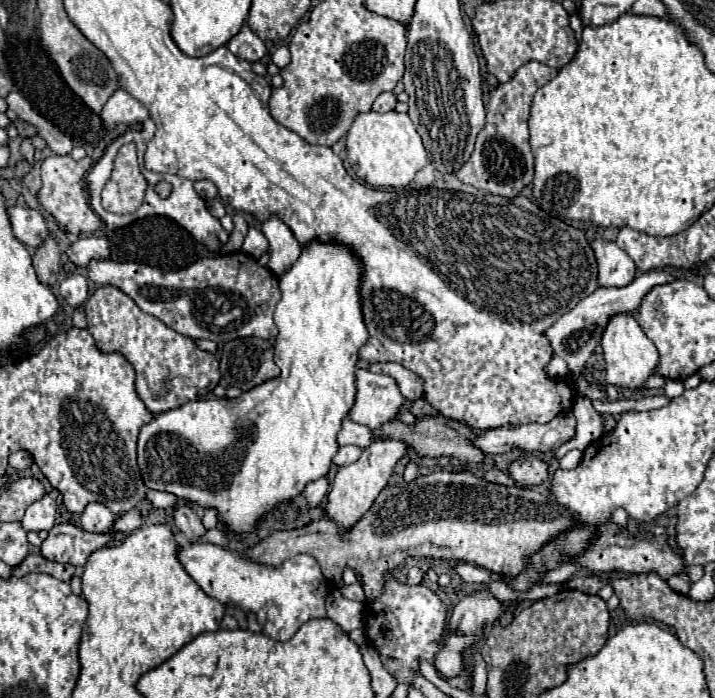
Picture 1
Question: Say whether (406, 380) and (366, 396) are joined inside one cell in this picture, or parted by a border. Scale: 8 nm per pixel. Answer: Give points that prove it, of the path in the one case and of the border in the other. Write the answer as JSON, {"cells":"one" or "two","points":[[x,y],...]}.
{"cells":"two","points":[[366,366],[373,373],[392,377],[399,386],[406,401]]}

